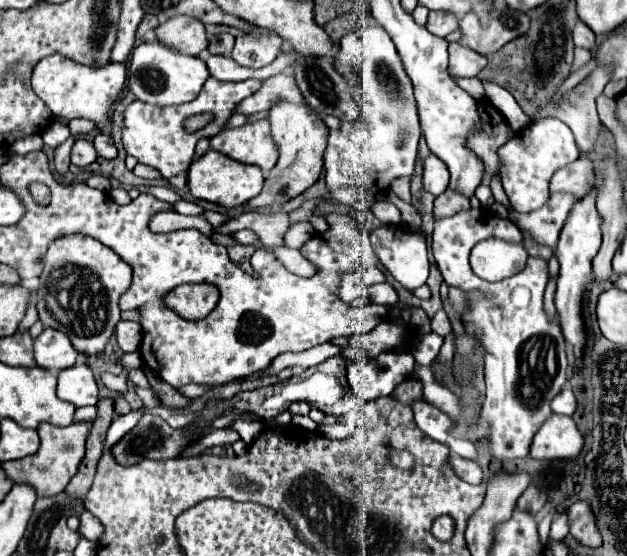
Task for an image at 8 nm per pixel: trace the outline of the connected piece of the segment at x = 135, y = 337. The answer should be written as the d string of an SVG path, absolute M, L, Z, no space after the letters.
M119 321L117 323L117 329L115 329L115 335L117 335L119 347L125 353L139 351L141 337L143 337L143 329L141 329L141 325L137 321Z

